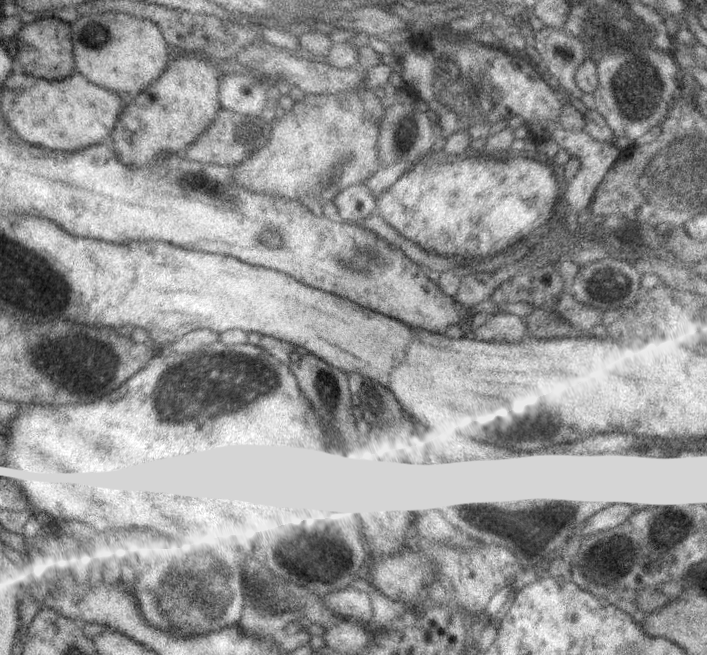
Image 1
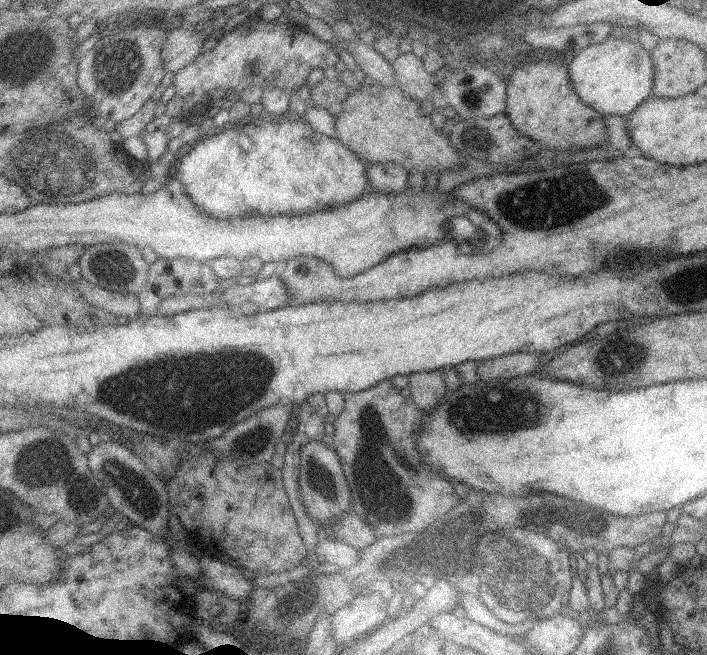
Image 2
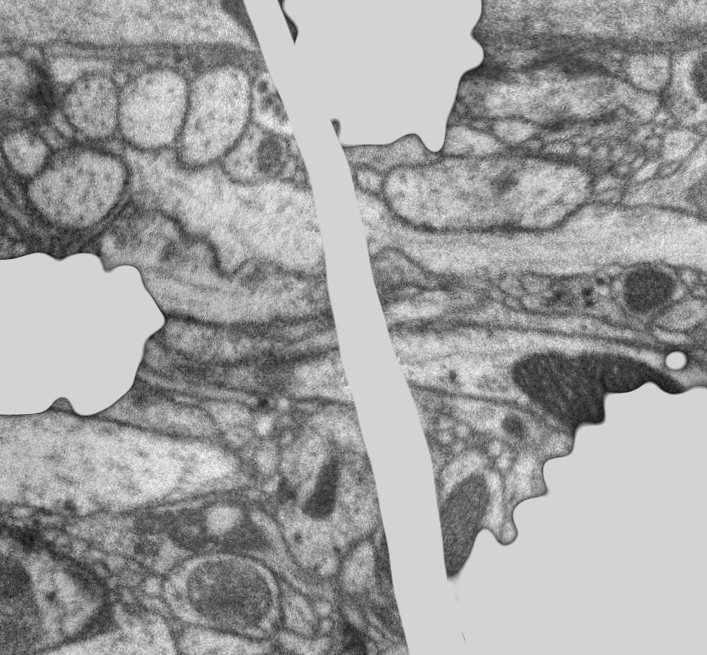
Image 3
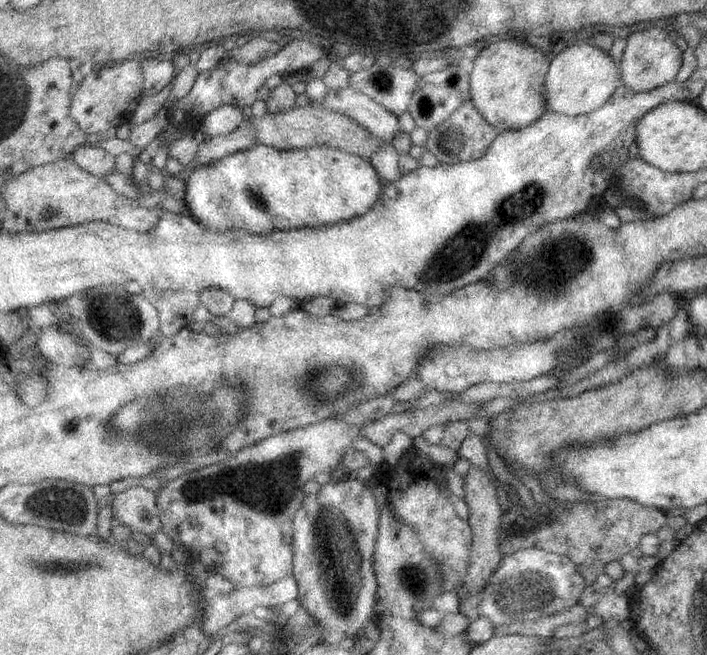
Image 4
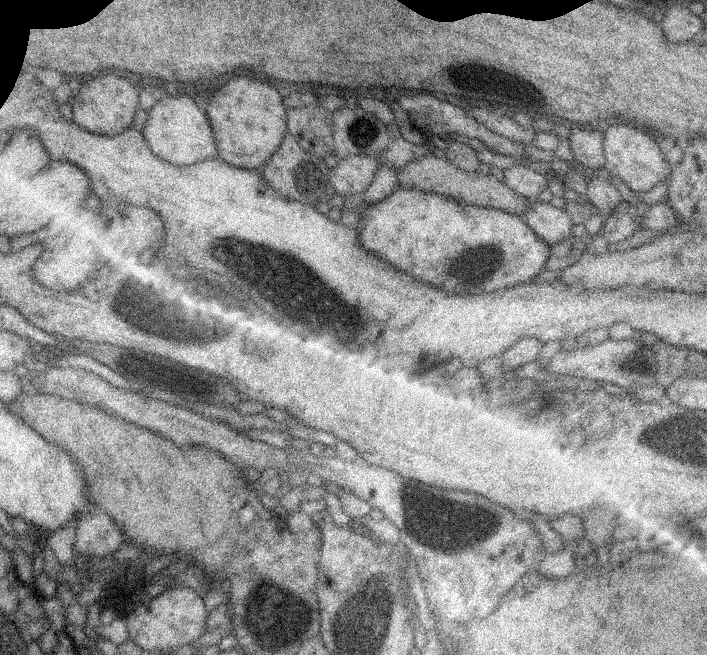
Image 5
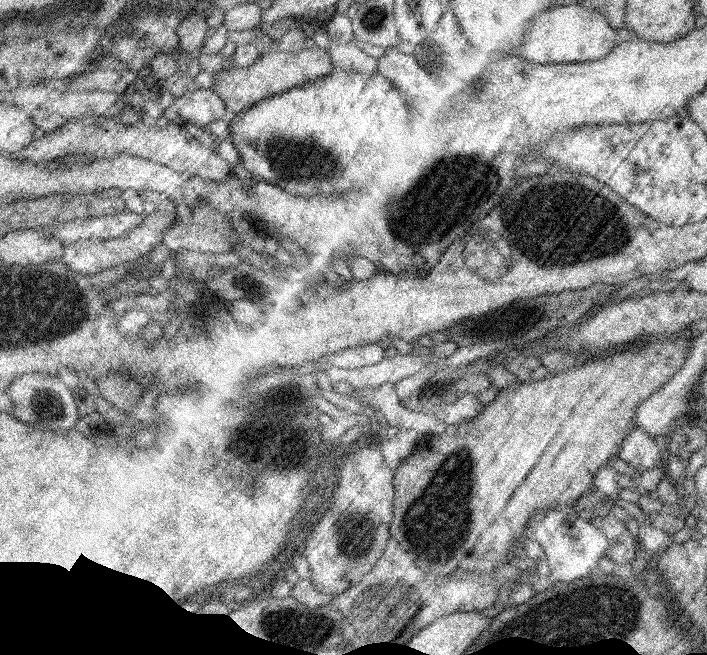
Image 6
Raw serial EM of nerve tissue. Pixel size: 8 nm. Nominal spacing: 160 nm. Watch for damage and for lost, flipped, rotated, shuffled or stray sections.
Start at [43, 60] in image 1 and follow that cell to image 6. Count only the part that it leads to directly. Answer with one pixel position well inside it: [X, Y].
[661, 11]

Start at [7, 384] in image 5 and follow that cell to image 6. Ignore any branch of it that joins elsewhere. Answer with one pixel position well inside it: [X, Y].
[668, 406]

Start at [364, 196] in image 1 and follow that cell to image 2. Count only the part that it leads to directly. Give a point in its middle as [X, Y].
[385, 179]

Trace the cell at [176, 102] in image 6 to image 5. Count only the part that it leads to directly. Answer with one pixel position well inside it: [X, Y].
[549, 223]

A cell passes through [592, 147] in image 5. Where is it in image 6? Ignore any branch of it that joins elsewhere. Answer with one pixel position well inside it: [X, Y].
[194, 32]

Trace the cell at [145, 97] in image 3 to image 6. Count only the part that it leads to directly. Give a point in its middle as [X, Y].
[573, 33]

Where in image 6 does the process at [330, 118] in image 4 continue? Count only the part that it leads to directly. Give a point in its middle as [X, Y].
[273, 74]

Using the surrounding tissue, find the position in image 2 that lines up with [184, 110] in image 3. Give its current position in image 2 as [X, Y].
[573, 84]

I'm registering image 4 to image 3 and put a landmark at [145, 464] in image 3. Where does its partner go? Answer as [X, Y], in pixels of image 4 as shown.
[591, 462]

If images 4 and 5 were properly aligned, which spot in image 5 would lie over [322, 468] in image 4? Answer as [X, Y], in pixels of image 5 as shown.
[389, 511]

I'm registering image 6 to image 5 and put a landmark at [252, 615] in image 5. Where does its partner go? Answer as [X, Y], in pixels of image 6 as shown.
[458, 520]

